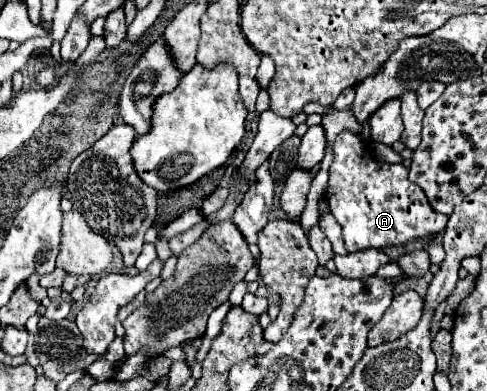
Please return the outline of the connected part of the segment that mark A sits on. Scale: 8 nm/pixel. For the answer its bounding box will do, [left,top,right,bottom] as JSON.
[325,129,449,253]

